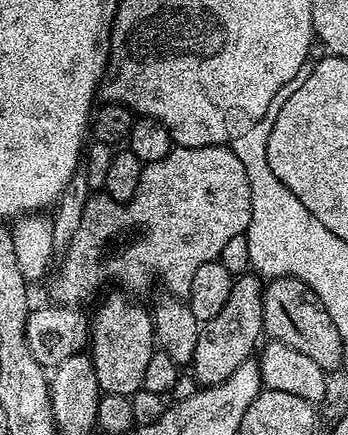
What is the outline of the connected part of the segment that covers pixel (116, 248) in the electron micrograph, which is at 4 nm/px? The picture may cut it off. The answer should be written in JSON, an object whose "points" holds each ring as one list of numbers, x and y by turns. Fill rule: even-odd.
{"points":[[221,145,219,147,178,147,173,146,172,152,162,161,154,161,153,163,144,164,144,172,138,181,138,189,134,193,134,197,128,203,116,203,110,196,103,193,89,194,88,200,84,205,82,213,82,221,78,225,78,233,74,233,72,240,68,242,67,247,63,248,62,255,64,260,60,263,60,268,53,270,50,275,52,279,52,295,57,304,60,305,84,305,87,299,92,299,96,295,96,290,103,283,108,283,113,279,117,288,123,289,128,293,137,293,136,291,144,291,151,285,155,279,161,279,164,282,163,290,170,295,178,295,186,297,190,293,190,284,194,281,194,272,201,265,207,263,215,263,219,260,223,247,229,243,234,237,245,234,250,225,250,213,252,206,250,205,250,181,246,181,246,169,242,169,242,161,238,161,238,157,234,157,231,146]]}

